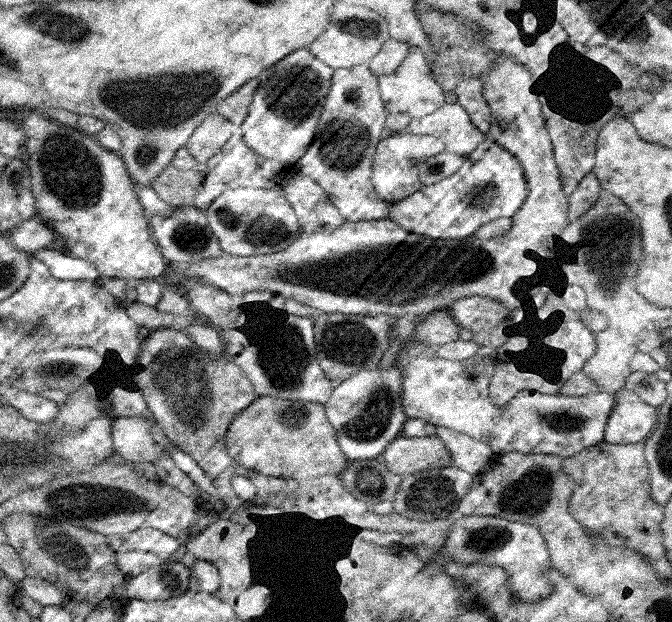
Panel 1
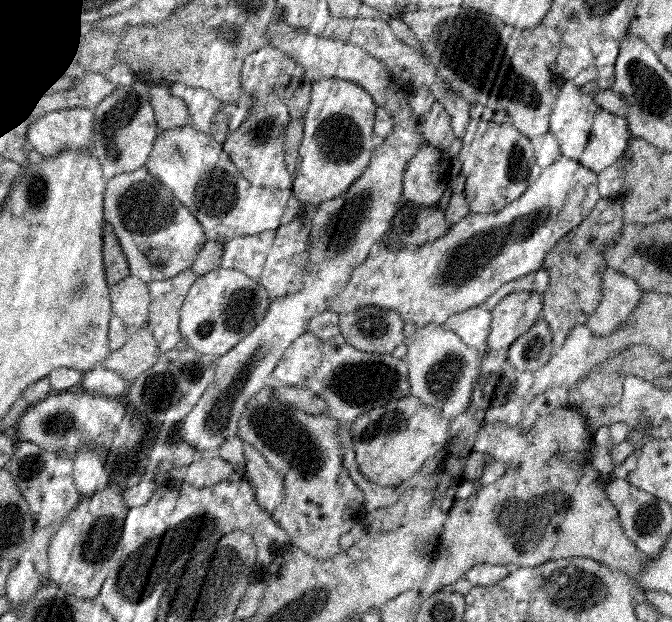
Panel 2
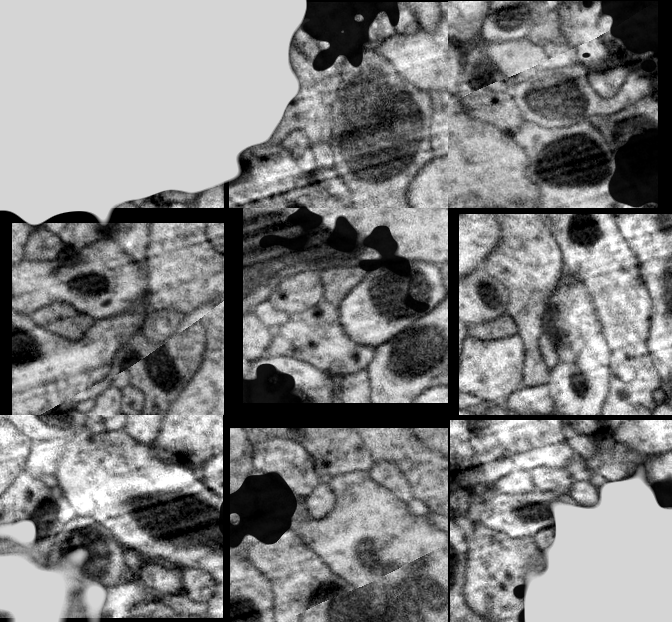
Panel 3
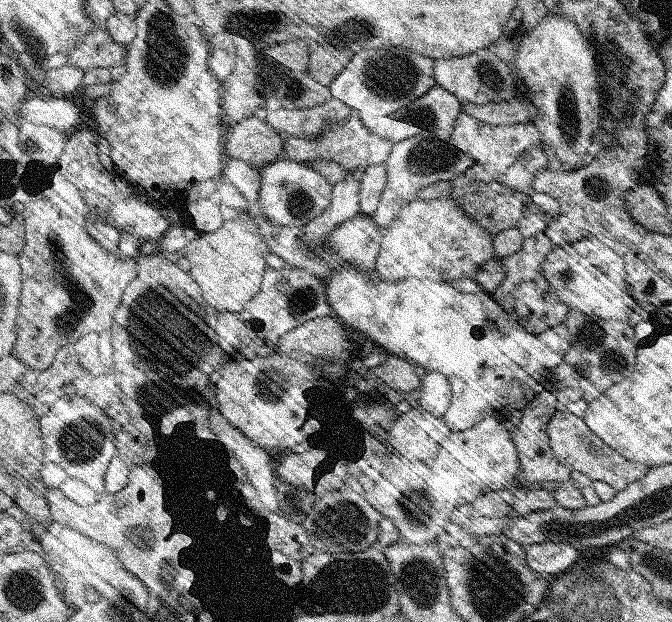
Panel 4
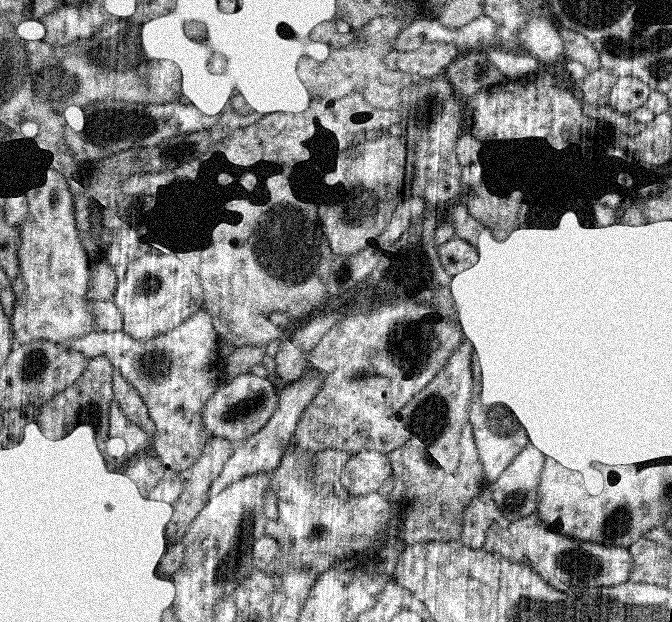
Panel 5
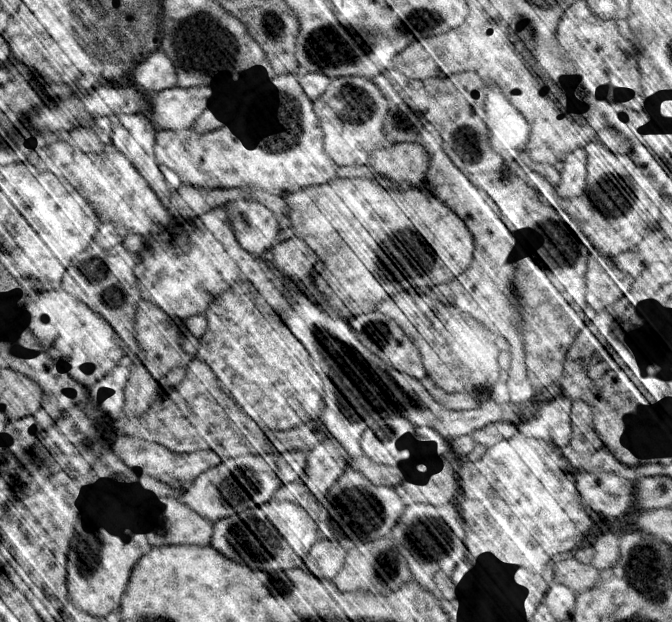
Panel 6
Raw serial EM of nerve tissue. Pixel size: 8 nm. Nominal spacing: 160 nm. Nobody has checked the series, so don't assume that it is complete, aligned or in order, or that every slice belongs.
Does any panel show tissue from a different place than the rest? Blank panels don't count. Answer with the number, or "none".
none

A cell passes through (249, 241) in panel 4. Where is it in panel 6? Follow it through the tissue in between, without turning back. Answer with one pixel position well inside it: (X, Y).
(459, 354)

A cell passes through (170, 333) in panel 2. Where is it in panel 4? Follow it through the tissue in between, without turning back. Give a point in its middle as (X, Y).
(348, 144)

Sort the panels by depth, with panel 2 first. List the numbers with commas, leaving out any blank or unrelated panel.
2, 1, 3, 4, 6, 5

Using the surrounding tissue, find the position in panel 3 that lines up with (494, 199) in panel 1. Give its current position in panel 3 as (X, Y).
(79, 298)

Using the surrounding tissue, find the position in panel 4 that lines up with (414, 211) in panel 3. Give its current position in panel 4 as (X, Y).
(397, 1)

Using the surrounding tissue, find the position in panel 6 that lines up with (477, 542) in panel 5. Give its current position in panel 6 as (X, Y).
(123, 455)

